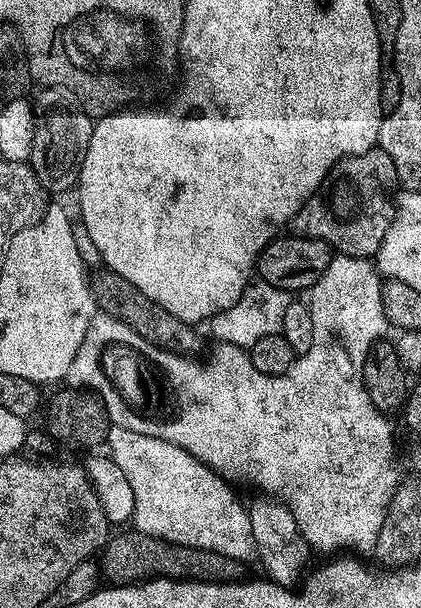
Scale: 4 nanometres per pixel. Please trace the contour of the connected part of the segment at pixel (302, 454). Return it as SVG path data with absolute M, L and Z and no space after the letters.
M342 255L332 256L329 267L313 283L305 297L308 311L312 313L313 339L309 351L305 351L295 362L292 363L290 371L282 373L280 377L261 375L253 367L248 350L239 348L238 345L216 344L215 354L211 357L208 365L202 365L199 359L192 359L187 355L170 353L167 349L159 349L153 343L141 339L137 331L133 331L125 323L113 319L108 313L100 312L89 323L89 331L85 331L85 339L73 355L73 363L69 363L69 371L65 378L66 384L75 391L90 391L103 402L103 410L107 412L107 419L112 425L120 425L129 431L141 431L141 435L153 435L153 439L165 439L193 455L199 461L204 461L210 469L224 471L231 464L248 465L251 473L264 485L264 490L270 491L278 500L286 505L287 510L297 519L297 527L301 535L307 540L312 550L319 549L323 555L331 555L336 551L359 551L370 554L377 543L377 535L381 531L381 523L387 514L387 508L391 502L391 494L395 492L396 482L391 481L391 452L395 445L391 442L391 425L386 416L380 413L378 407L371 402L367 394L367 388L363 385L363 365L367 361L367 354L371 352L373 343L384 340L383 337L389 333L389 326L383 314L381 303L381 291L383 281L381 274L370 260L362 257L344 257Z

